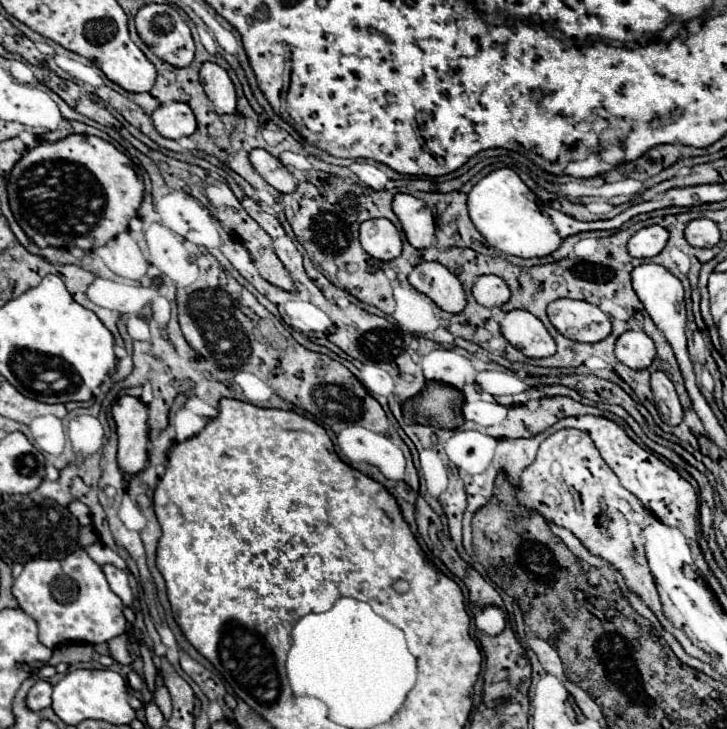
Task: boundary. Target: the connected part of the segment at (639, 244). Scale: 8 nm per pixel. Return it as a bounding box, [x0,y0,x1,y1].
[627,225,669,259]

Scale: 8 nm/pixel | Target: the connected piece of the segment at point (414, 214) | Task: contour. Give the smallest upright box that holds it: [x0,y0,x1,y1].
[393,193,435,249]

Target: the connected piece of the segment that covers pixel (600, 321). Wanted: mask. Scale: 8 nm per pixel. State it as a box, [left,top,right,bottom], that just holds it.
[547,299,611,343]

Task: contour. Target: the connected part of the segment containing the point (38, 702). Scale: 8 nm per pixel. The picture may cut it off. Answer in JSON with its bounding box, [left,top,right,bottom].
[27,679,53,709]

